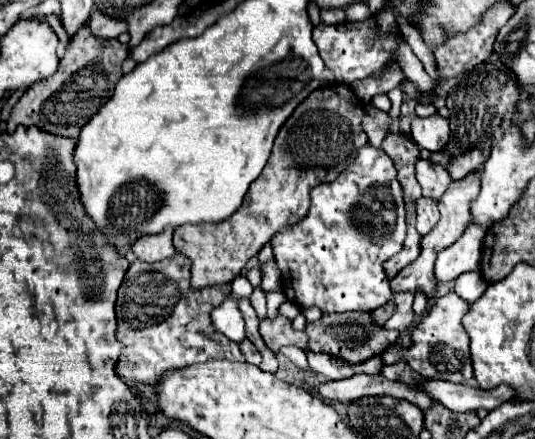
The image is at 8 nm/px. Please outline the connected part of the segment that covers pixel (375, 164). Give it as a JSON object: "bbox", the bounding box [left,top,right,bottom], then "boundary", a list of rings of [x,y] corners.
{"bbox":[273,144,414,334],"boundary":[[[365,144],[357,158],[331,184],[311,190],[311,206],[305,218],[293,228],[279,232],[273,242],[273,256],[281,270],[281,286],[295,306],[321,308],[323,314],[349,310],[375,310],[393,300],[396,311],[385,324],[401,334],[412,324],[414,294],[395,293],[383,272],[387,258],[395,256],[405,240],[405,202],[397,182],[393,160],[381,150]]]}

